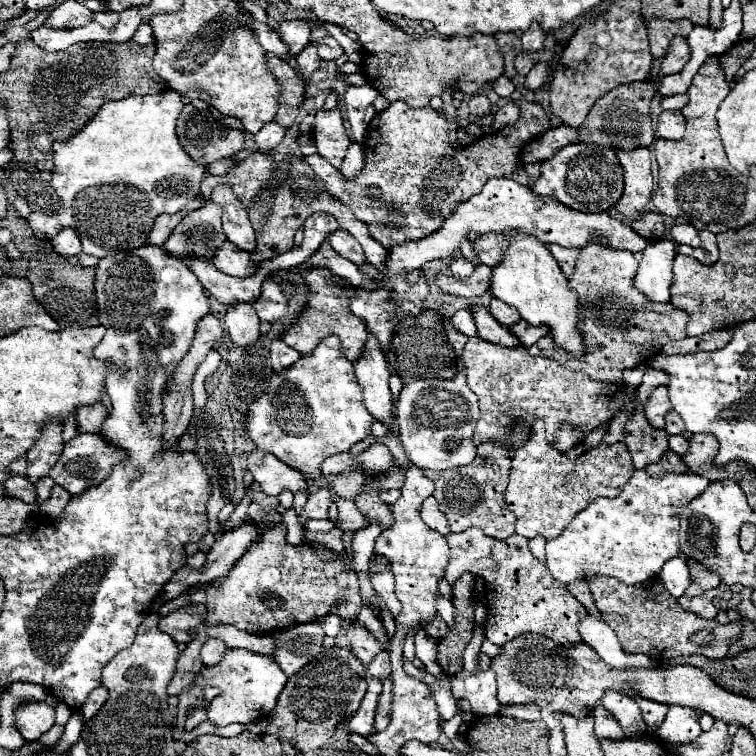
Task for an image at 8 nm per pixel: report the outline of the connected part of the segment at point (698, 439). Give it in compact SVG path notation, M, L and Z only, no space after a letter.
M693 434L689 438L689 450L681 456L681 460L693 474L709 478L711 482L719 481L727 478L727 471L713 465L717 452L719 444L713 434Z

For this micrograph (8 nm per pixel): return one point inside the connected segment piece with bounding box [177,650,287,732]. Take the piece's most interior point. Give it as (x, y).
(250, 682)

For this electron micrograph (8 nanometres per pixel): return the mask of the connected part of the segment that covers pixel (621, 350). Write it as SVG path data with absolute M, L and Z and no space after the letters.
M587 244L581 248L581 258L577 260L575 274L569 278L569 288L579 296L577 330L583 336L585 354L575 360L563 346L553 342L551 334L535 342L529 348L529 354L553 358L571 370L583 370L597 382L619 384L623 382L623 370L647 364L647 360L657 356L667 342L685 338L689 314L675 308L671 302L653 302L641 294L633 286L637 266L639 264L631 252L609 252L609 248L601 248L599 244Z

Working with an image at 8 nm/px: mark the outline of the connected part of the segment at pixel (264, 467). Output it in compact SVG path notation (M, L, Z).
M255 448L247 456L247 470L255 476L255 482L263 488L265 494L269 496L279 496L283 488L291 492L301 492L310 494L307 482L299 472L293 472L293 468L285 466L277 456L273 456L267 450Z

